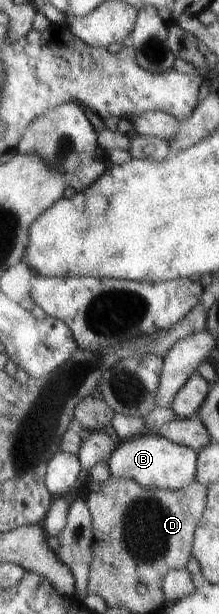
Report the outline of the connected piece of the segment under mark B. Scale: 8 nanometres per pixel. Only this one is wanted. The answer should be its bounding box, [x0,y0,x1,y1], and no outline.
[107,431,197,490]

